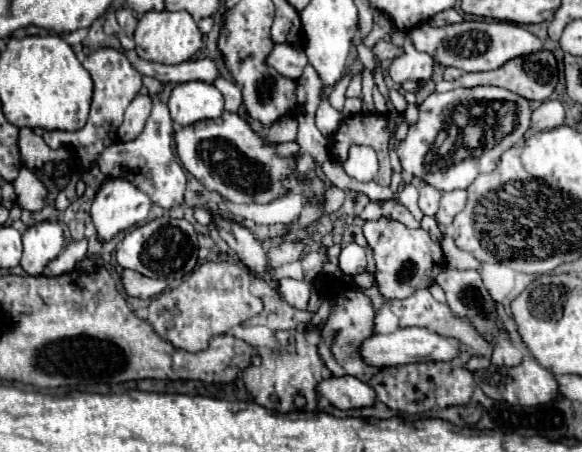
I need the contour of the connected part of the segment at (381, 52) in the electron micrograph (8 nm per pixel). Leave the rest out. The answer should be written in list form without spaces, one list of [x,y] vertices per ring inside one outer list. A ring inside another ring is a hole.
[[[378,41],[372,51],[374,51],[374,57],[380,59],[380,61],[384,61],[384,59],[392,61],[392,59],[396,59],[396,57],[400,57],[404,53],[402,47],[396,47],[394,43],[386,43],[386,41]]]

